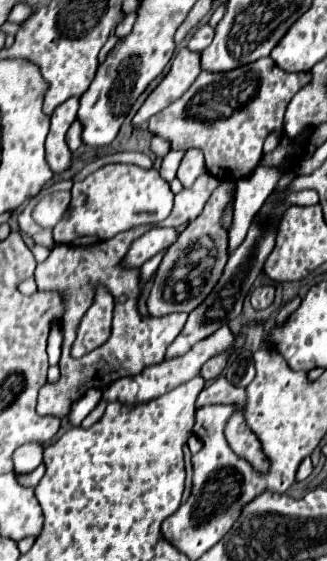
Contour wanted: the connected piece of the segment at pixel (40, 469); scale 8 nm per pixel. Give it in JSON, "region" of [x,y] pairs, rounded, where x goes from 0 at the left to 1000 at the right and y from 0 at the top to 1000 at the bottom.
{"region":[[[138,827],[113,831],[113,834],[107,834],[95,845],[83,845],[83,848],[58,848],[52,856],[58,856],[64,863],[76,863],[76,866],[113,866],[131,845],[138,845]]]}

